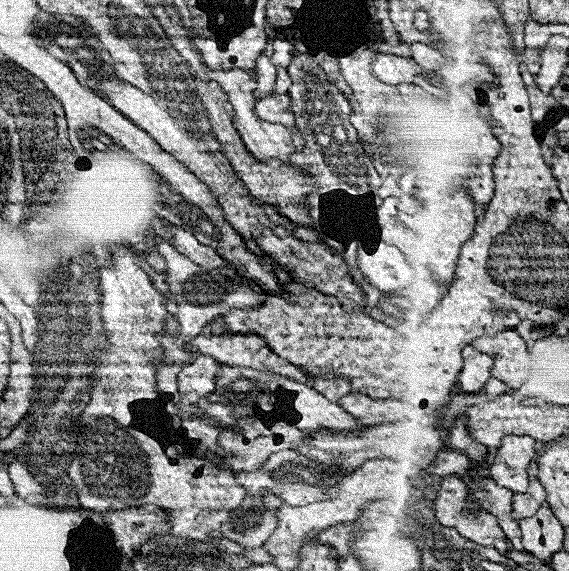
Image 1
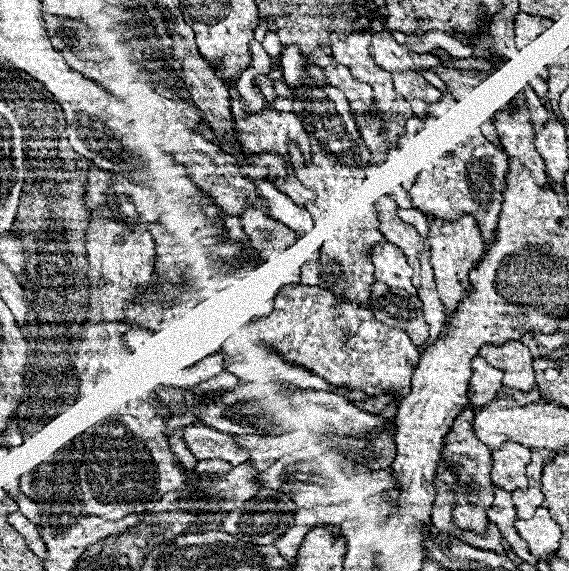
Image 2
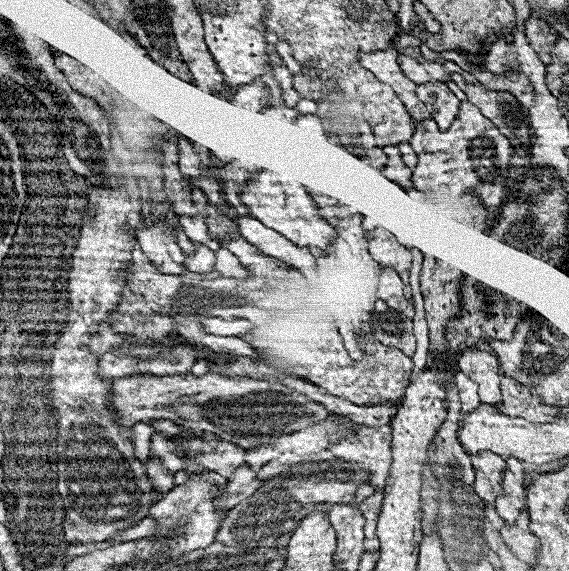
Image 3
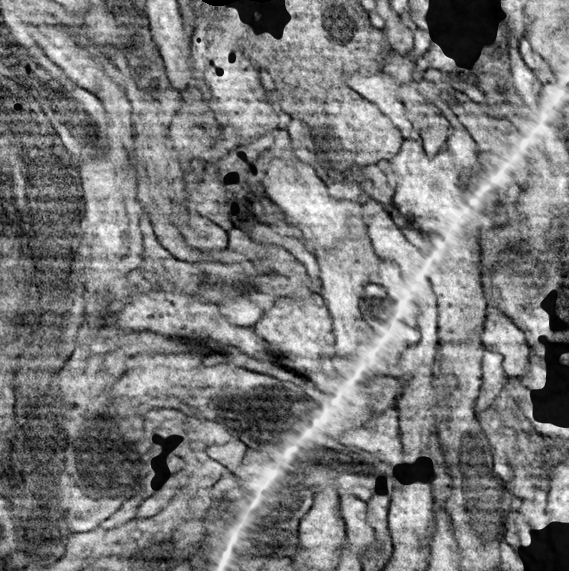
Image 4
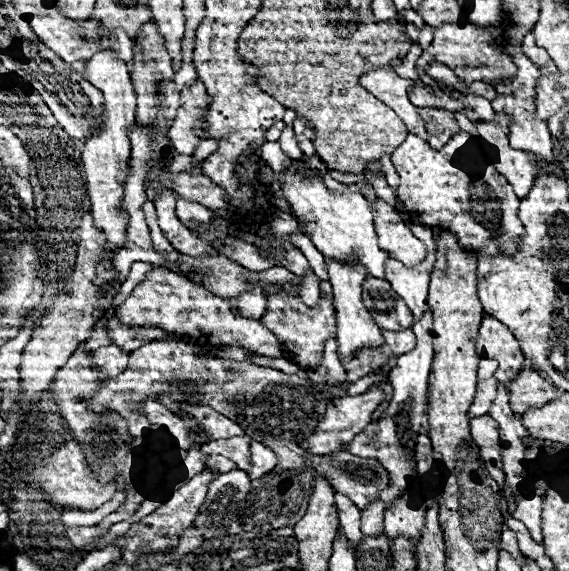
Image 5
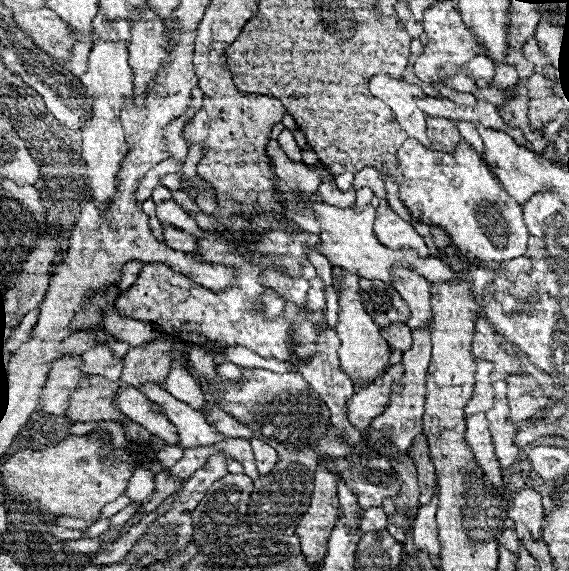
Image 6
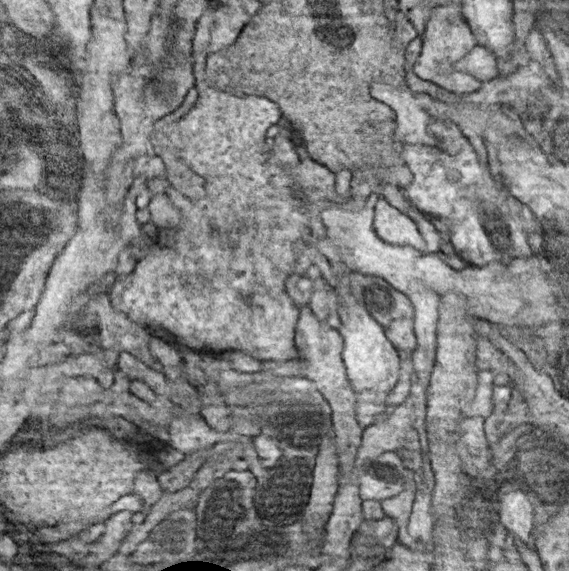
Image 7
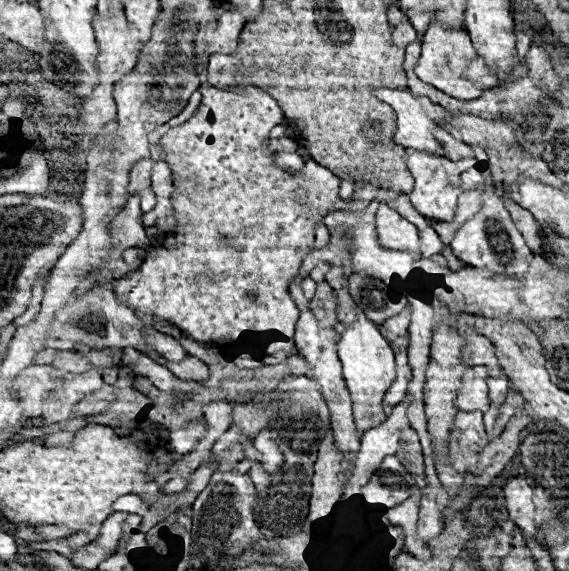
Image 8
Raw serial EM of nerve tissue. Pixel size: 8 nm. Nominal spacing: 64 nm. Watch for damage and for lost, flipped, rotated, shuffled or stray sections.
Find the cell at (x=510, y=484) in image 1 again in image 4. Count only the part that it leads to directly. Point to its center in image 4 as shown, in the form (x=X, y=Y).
(x=502, y=440)

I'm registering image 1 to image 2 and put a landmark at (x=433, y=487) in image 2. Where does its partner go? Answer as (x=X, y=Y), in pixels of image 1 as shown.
(x=434, y=484)

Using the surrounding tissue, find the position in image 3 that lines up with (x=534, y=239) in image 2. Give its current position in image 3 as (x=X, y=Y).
(x=534, y=199)

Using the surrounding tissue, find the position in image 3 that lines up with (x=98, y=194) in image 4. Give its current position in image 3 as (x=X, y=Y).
(x=94, y=209)

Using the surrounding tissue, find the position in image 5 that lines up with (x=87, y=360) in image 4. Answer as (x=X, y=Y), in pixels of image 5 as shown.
(x=92, y=353)

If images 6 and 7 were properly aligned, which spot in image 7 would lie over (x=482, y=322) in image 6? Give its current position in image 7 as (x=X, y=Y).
(x=487, y=326)

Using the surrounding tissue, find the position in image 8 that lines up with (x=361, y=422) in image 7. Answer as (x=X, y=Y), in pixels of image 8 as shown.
(x=359, y=425)

